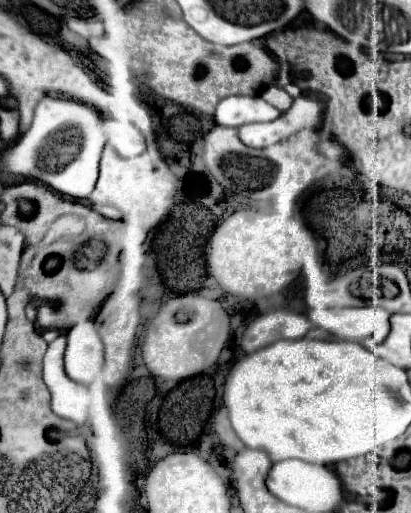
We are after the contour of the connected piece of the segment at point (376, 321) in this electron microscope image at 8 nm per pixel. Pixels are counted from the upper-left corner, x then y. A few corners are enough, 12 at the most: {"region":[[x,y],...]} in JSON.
{"region":[[334,308],[318,326],[338,340],[382,344],[390,334],[384,308]]}

